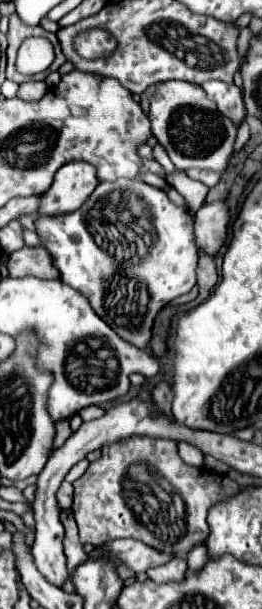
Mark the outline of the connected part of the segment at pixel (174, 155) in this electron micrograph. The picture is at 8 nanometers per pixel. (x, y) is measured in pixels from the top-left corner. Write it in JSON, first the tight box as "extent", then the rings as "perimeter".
{"extent":[140,82,236,172],"perimeter":[[[158,82],[158,86],[148,86],[146,94],[140,98],[140,106],[152,122],[152,132],[156,140],[166,148],[168,156],[176,168],[200,168],[224,172],[232,156],[232,144],[236,138],[234,124],[218,112],[214,102],[210,102],[200,86],[188,82]]]}

